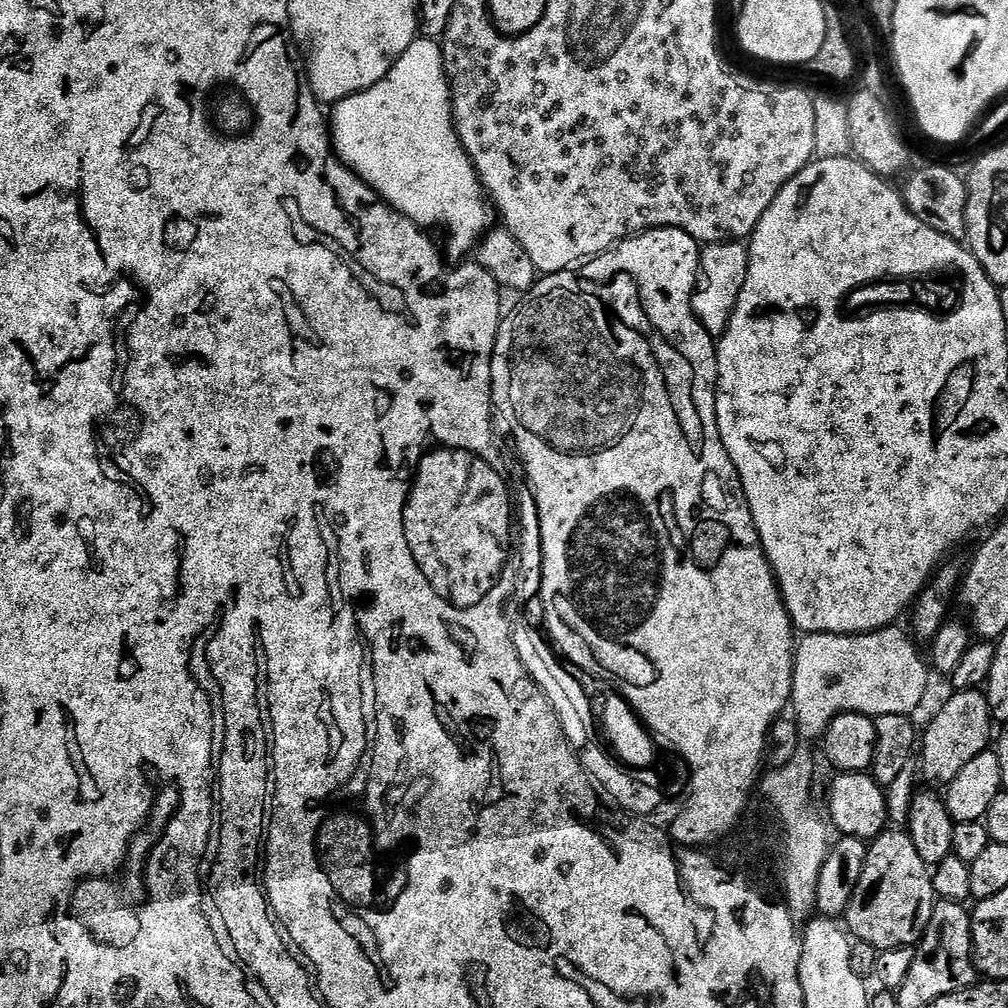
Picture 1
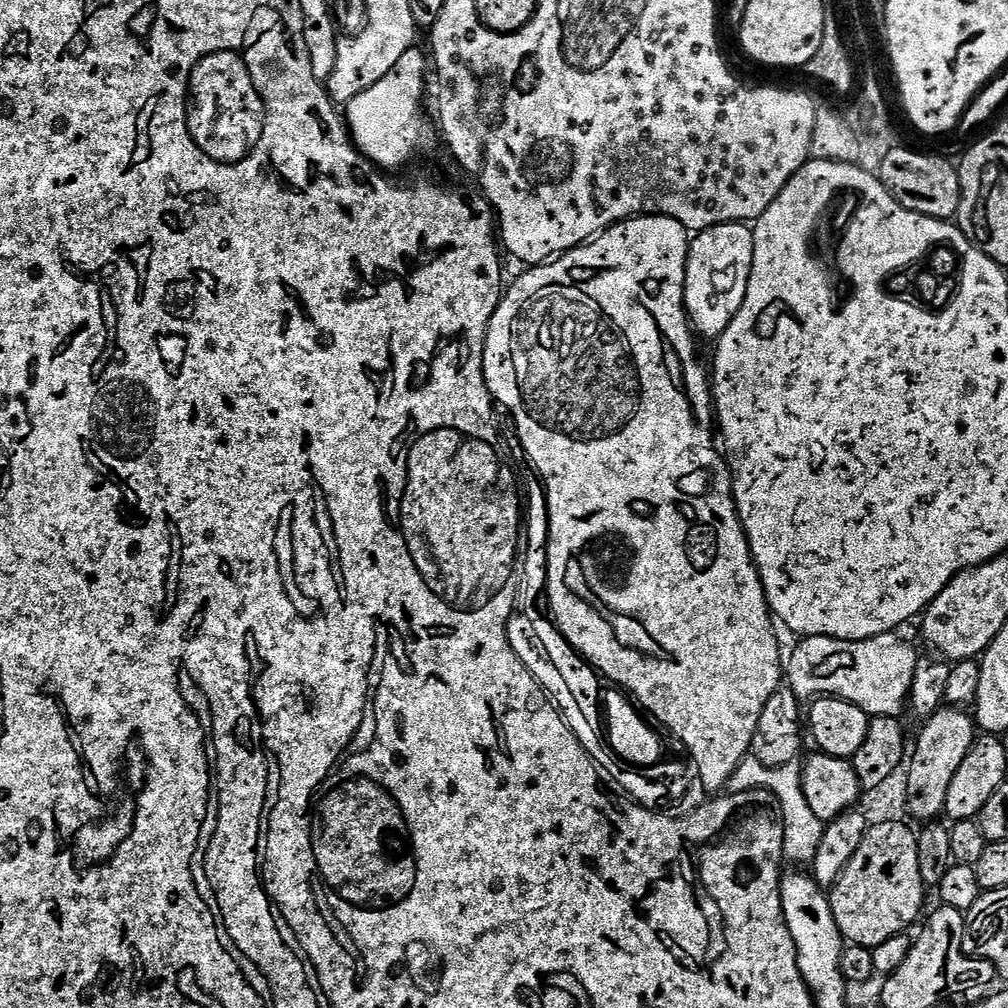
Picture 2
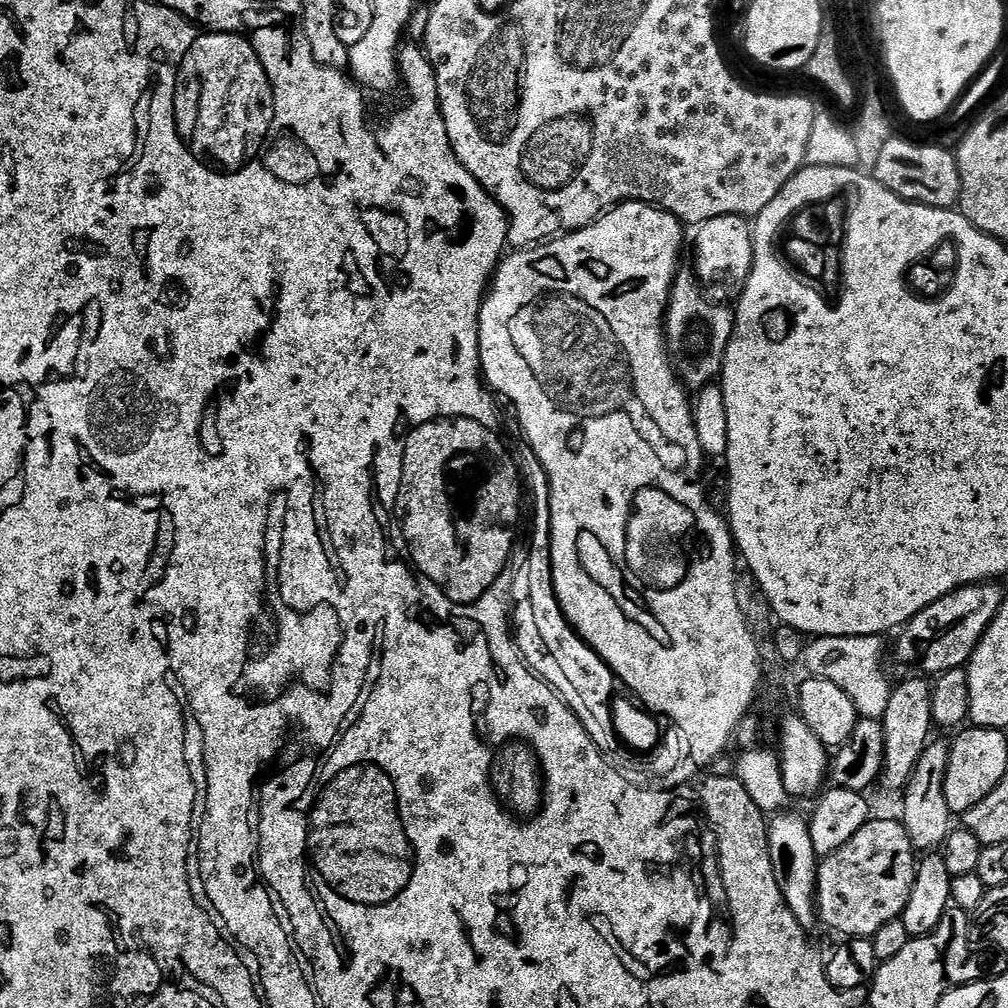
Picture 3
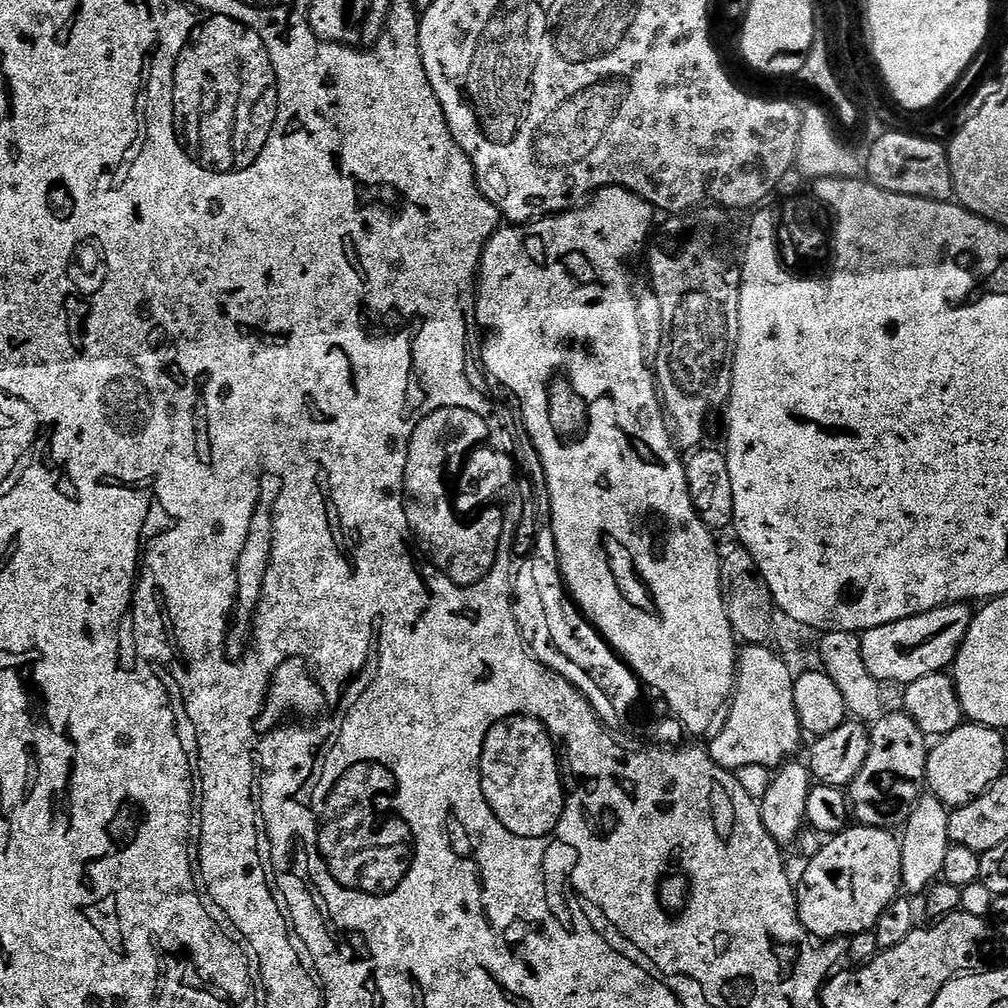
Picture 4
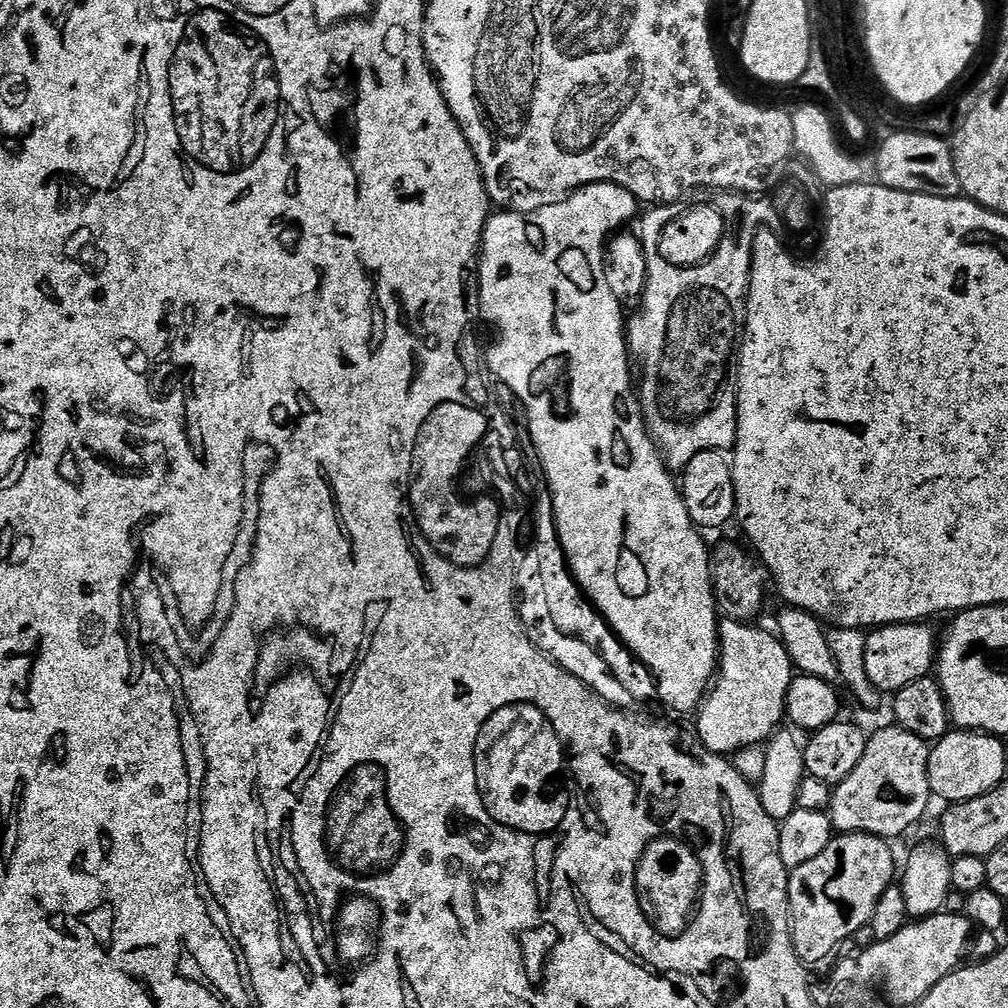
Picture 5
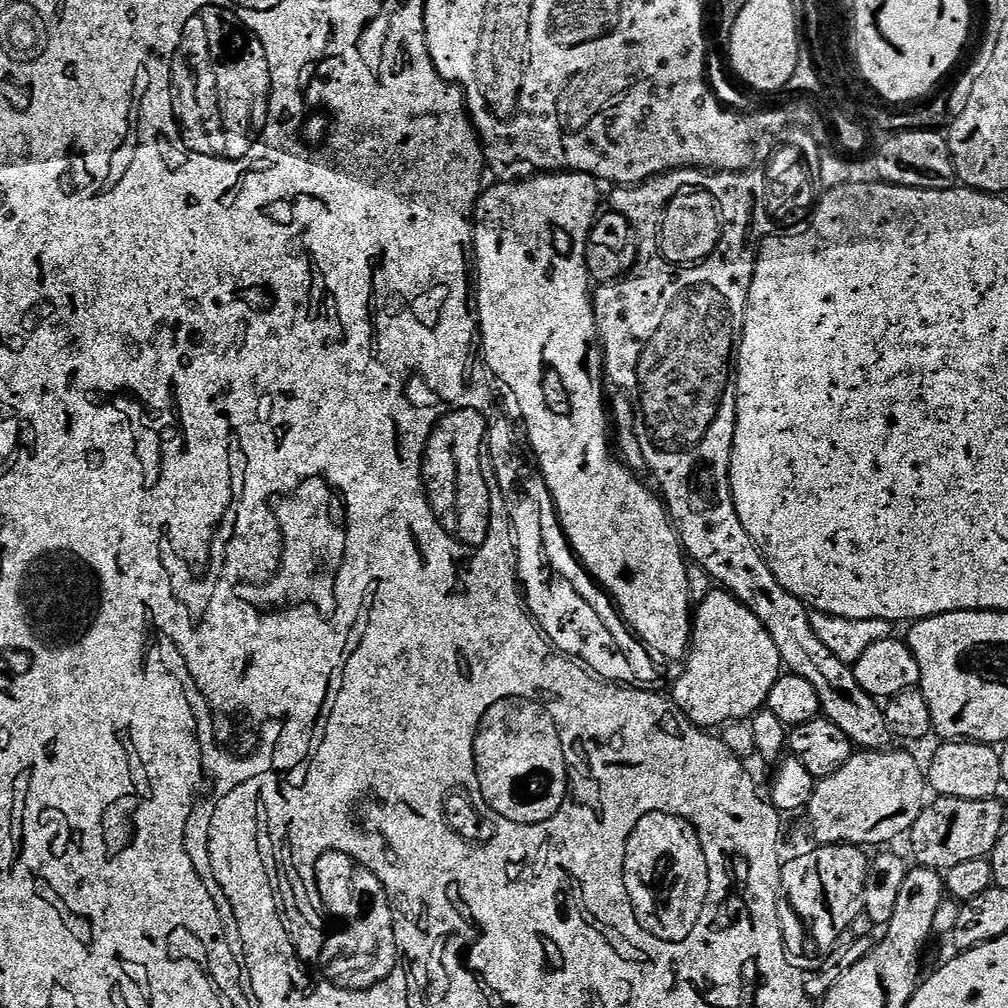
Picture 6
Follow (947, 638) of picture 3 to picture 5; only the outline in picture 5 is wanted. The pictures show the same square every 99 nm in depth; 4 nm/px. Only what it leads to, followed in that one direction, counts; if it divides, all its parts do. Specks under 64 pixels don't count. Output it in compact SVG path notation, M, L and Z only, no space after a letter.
M924 622L915 624L887 624L866 635L866 674L881 693L895 694L933 671L938 659L938 636Z

